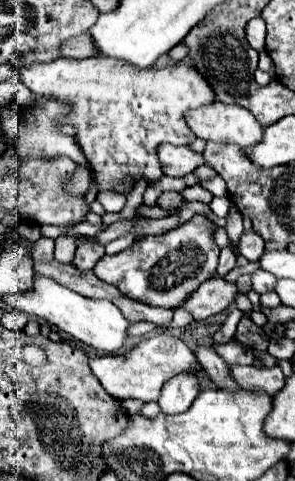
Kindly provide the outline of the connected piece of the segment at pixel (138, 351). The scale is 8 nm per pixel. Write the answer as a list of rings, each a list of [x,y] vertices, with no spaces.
[[[159,332],[151,338],[141,340],[137,346],[133,346],[127,352],[121,354],[107,354],[101,358],[91,358],[89,366],[101,386],[115,396],[117,400],[127,400],[127,398],[139,398],[143,402],[155,402],[161,394],[161,388],[167,380],[171,380],[177,374],[183,372],[201,372],[201,366],[195,358],[195,354],[181,342],[177,336],[171,332]]]

